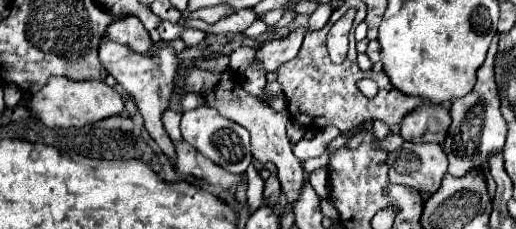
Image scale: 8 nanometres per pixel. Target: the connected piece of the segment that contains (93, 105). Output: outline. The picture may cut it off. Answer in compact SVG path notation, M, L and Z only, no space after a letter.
M50 78L48 84L32 96L24 96L24 104L30 108L32 114L40 118L48 128L68 128L68 126L88 126L108 116L116 116L124 112L122 96L104 82L74 82L70 78Z

